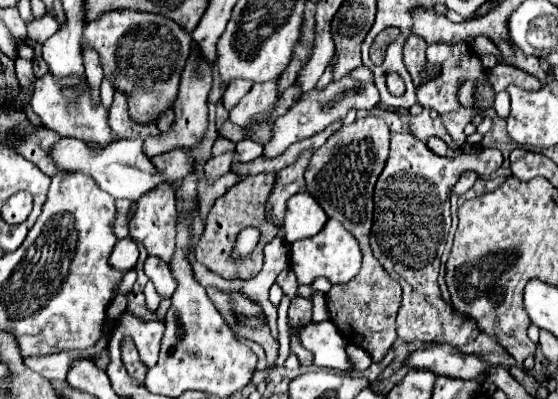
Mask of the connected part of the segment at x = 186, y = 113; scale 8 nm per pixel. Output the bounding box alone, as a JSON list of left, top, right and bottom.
[144,54,212,158]

